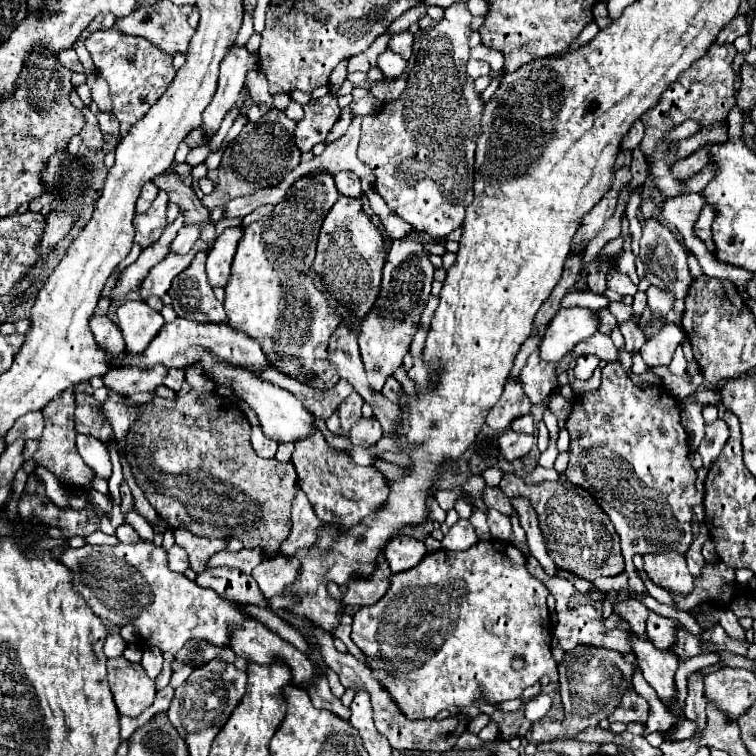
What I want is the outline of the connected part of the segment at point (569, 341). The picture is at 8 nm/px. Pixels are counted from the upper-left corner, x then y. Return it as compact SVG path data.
M568 307L560 309L550 321L546 335L540 343L540 357L546 361L560 361L570 349L592 337L600 327L600 317L592 309Z

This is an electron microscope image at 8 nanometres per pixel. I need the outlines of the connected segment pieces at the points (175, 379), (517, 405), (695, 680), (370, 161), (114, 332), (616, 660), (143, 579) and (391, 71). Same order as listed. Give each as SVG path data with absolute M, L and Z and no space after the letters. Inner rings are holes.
M170 369L168 375L164 377L164 385L166 385L168 389L176 391L176 393L180 391L182 383L184 383L184 369Z
M508 379L504 393L500 397L500 401L490 409L488 417L486 417L486 425L494 431L504 431L510 427L510 423L518 417L524 417L530 413L530 399L522 393L520 383Z
M692 673L688 677L688 697L686 697L686 719L696 723L696 737L702 737L706 727L706 699L702 699L702 677Z
M464 1L454 3L446 9L442 21L438 21L424 41L416 55L416 63L406 79L406 89L402 95L386 103L372 119L362 117L362 135L358 147L358 159L366 163L374 177L374 191L386 201L386 205L402 217L412 229L428 233L432 239L446 237L450 231L462 227L464 209L472 201L472 179L474 179L474 151L476 139L482 133L480 119L484 111L484 101L474 89L472 77L466 73L466 61L470 57L468 37L470 37L472 15L466 9Z
M92 315L90 317L90 329L98 341L98 345L102 349L106 349L106 353L110 353L110 357L120 357L126 349L124 341L122 341L122 333L120 329L112 323L110 317L100 317L100 315Z
M580 645L574 651L566 653L562 663L558 663L558 691L564 705L564 721L538 721L532 723L530 731L524 735L530 743L540 741L554 741L558 737L574 739L578 733L582 733L586 727L598 725L598 721L606 719L610 711L618 707L618 701L622 699L622 693L632 683L632 667L624 661L620 653L614 653L612 649L598 649Z
M140 541L134 545L118 543L116 547L84 545L80 549L66 549L60 555L60 561L72 571L76 593L82 595L86 605L100 619L108 619L118 627L124 627L126 623L136 625L142 641L146 645L158 645L162 651L178 653L182 645L190 639L206 639L216 647L224 647L230 643L228 623L242 623L244 619L248 619L248 615L238 609L238 603L222 601L222 597L218 597L214 591L202 589L194 585L194 581L186 579L182 573L170 571L164 547L156 547L152 541Z
M384 51L380 57L378 57L378 63L376 67L382 71L382 75L386 79L394 79L394 77L400 77L406 69L406 61L398 55L398 53L392 53L392 51Z

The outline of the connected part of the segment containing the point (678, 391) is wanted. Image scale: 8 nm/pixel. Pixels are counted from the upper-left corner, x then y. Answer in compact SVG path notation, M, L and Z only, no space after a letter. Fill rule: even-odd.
M658 366L649 368L652 372L659 375L665 385L669 385L669 393L678 400L686 399L696 388L690 382L690 376L678 376L672 374L666 366Z

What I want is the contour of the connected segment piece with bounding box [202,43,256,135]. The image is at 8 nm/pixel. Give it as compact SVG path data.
M236 43L230 47L226 57L220 65L220 79L218 79L218 91L208 105L208 109L202 113L206 133L214 135L224 119L224 115L234 107L242 85L246 81L246 73L256 67L256 55L248 53L246 47L238 47Z

